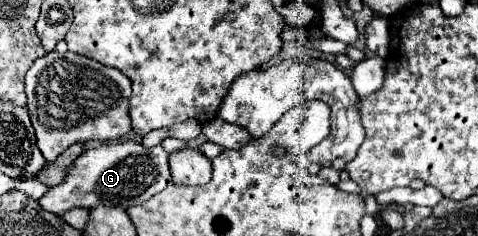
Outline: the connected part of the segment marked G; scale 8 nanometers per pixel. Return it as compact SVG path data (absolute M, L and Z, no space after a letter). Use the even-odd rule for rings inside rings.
M125 140L125 142L117 142L117 144L101 144L97 148L89 148L85 150L69 168L67 174L63 176L63 182L49 188L47 194L39 200L39 206L47 212L53 212L57 216L69 212L69 208L97 208L99 204L103 206L119 206L119 208L129 208L129 206L139 206L145 200L149 200L153 194L161 192L167 184L171 184L171 174L169 174L169 166L167 166L167 152L161 146L153 146L153 148L145 148L143 144L137 144L133 140Z

